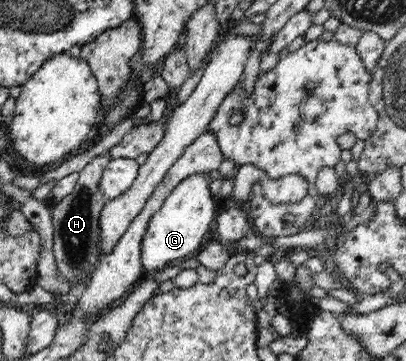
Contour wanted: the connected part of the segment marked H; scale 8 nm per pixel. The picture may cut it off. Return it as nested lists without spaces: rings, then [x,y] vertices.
[[[108,152],[91,158],[79,172],[73,192],[52,207],[55,259],[61,277],[67,280],[65,285],[71,287],[86,287],[102,259],[99,251],[99,238],[101,238],[99,215],[106,200],[99,188],[99,181],[109,161]]]

